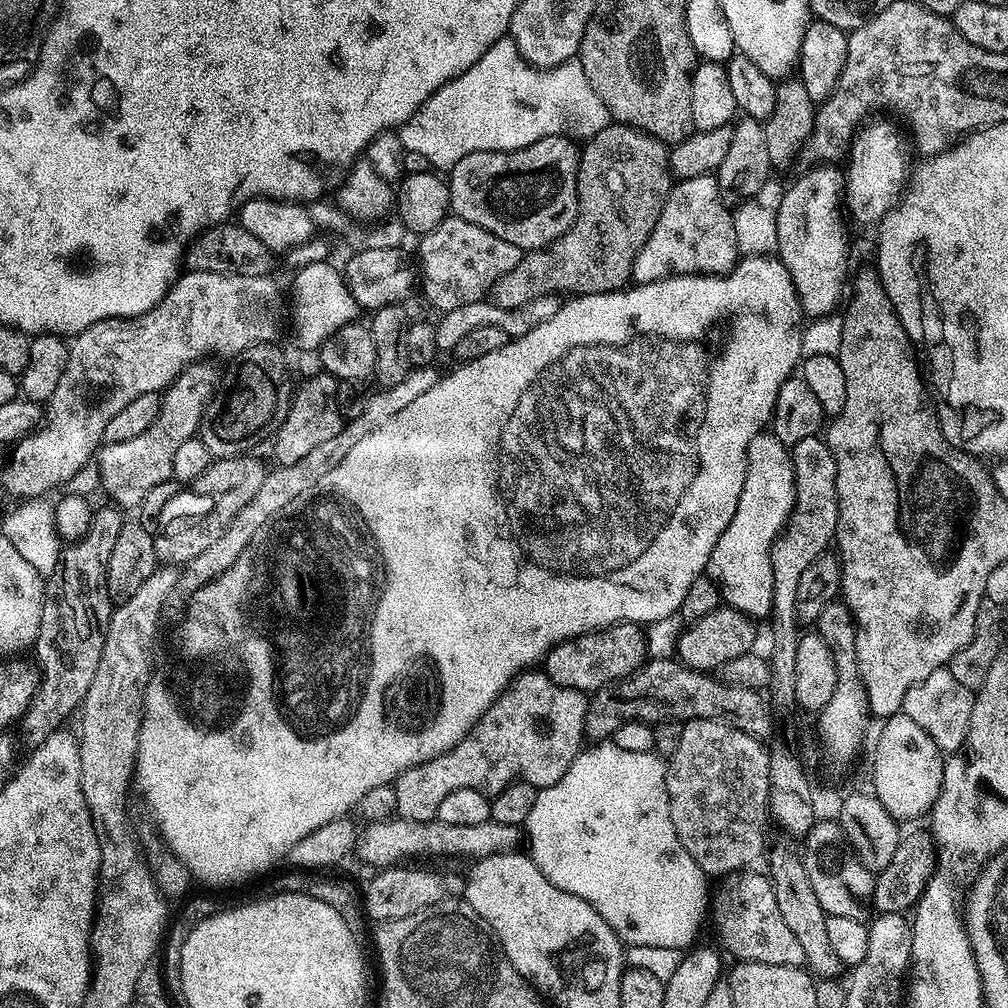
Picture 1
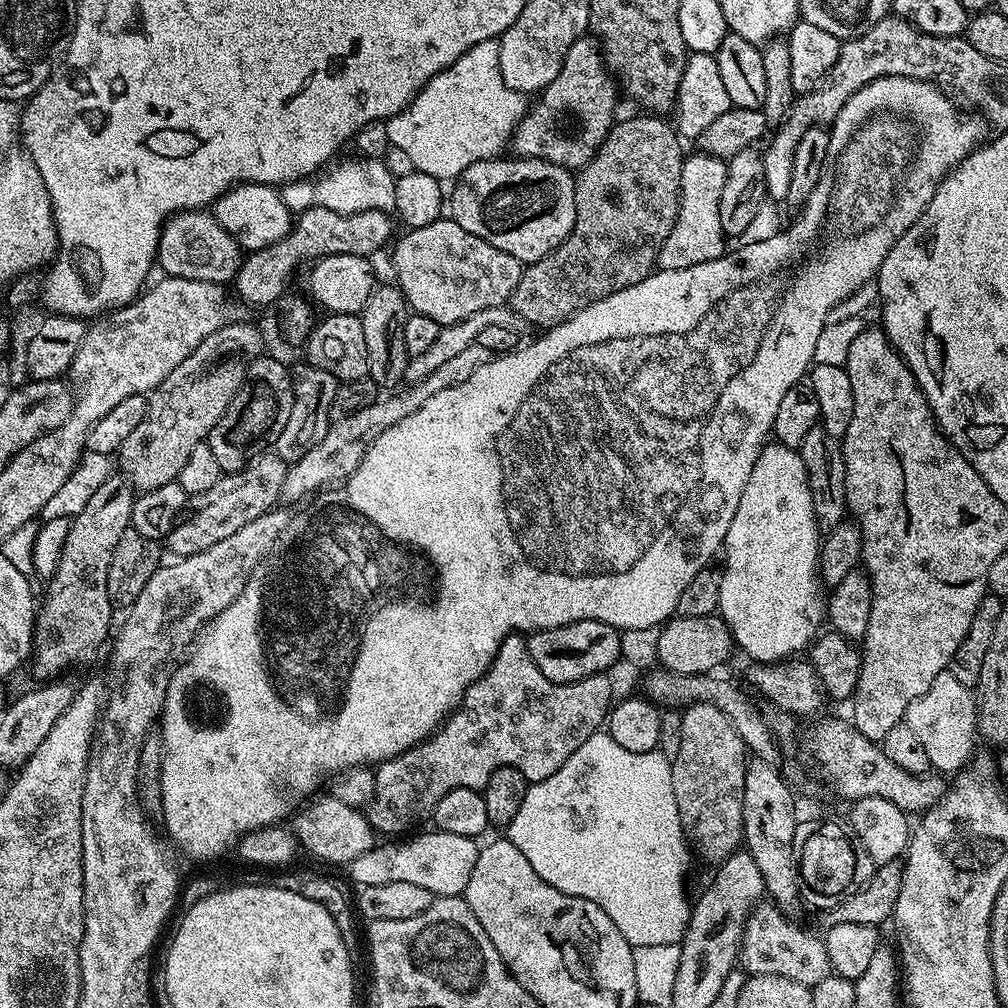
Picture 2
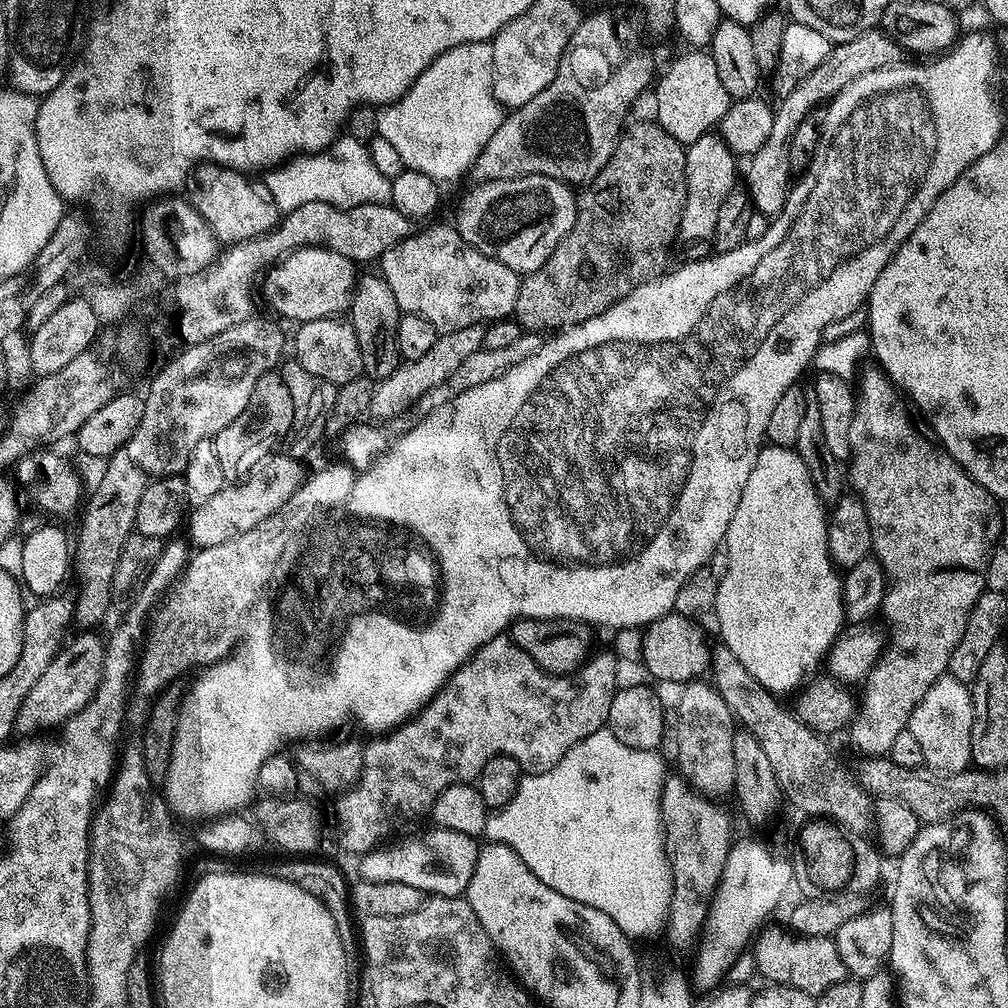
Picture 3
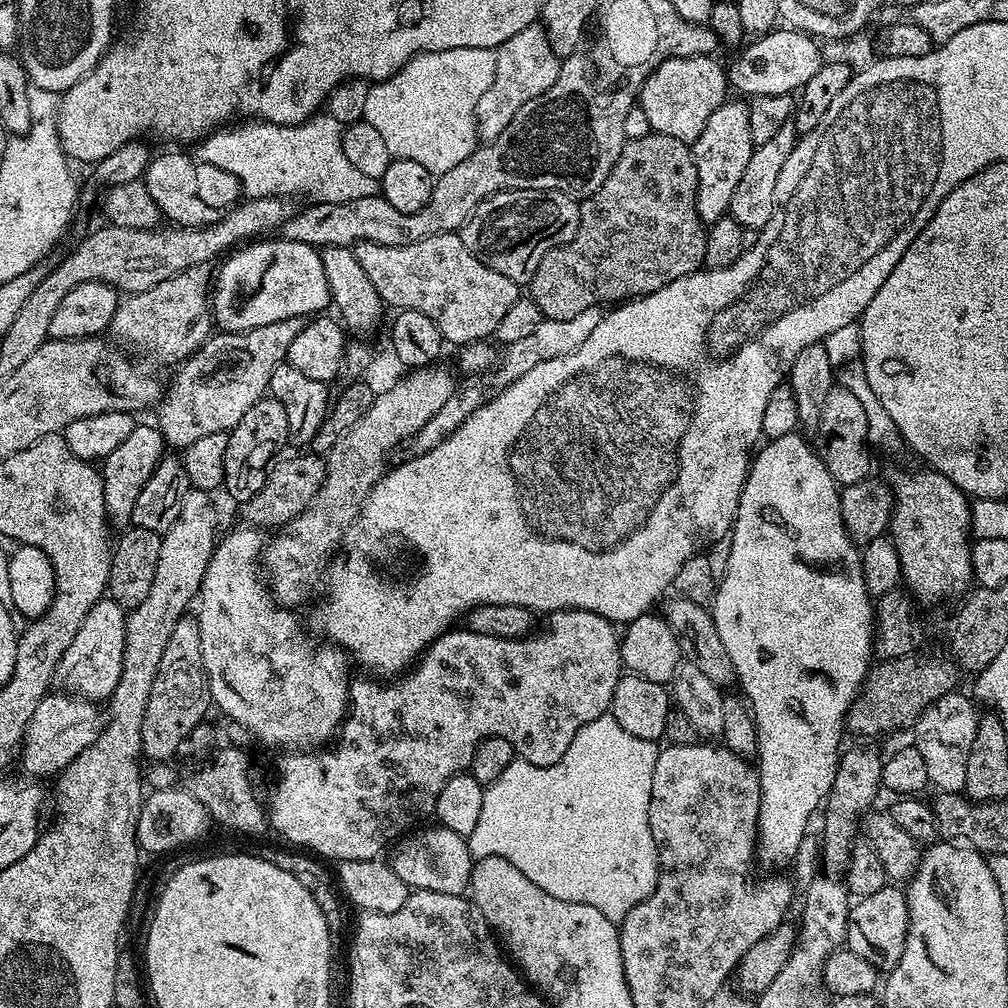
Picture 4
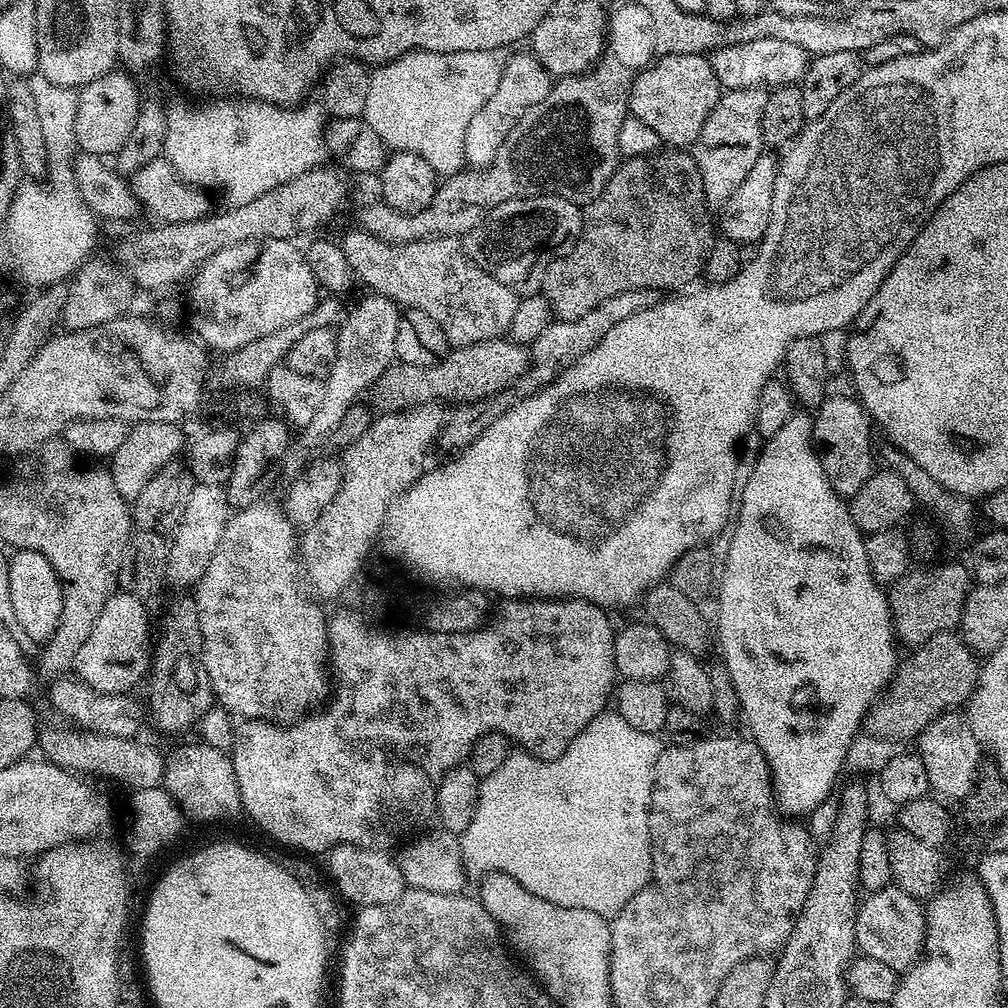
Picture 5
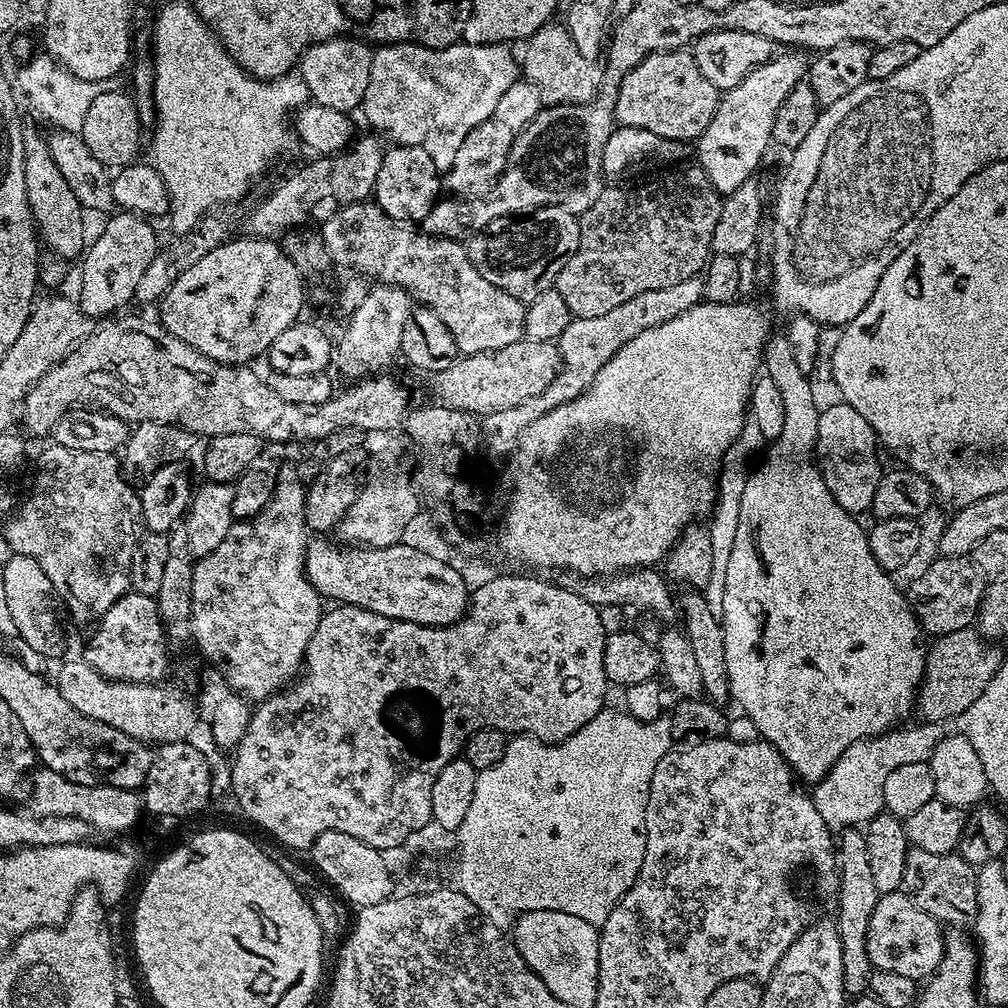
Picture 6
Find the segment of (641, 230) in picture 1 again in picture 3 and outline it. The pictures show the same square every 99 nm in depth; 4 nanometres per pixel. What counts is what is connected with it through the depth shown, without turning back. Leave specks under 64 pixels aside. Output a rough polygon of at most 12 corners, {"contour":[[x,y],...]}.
{"contour":[[632,122],[521,279],[527,331],[572,328],[669,271],[685,145]]}

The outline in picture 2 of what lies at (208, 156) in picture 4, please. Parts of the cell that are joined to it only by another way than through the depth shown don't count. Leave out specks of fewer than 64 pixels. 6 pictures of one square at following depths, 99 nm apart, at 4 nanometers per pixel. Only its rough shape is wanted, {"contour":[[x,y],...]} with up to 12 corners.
{"contour":[[383,159],[344,160],[283,185],[294,214],[395,213]]}

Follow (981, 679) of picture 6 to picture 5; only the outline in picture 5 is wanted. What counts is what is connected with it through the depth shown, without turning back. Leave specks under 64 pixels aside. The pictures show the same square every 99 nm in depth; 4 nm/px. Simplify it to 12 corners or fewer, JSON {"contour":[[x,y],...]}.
{"contour":[[934,634],[872,700],[867,735],[919,737],[967,705],[982,664]]}

